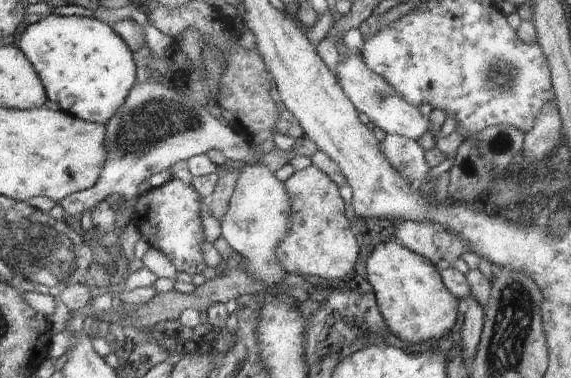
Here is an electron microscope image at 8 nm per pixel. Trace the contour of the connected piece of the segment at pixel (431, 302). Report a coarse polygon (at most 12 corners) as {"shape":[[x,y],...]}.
{"shape":[[396,240],[368,257],[386,326],[430,347],[459,300],[425,256]]}

